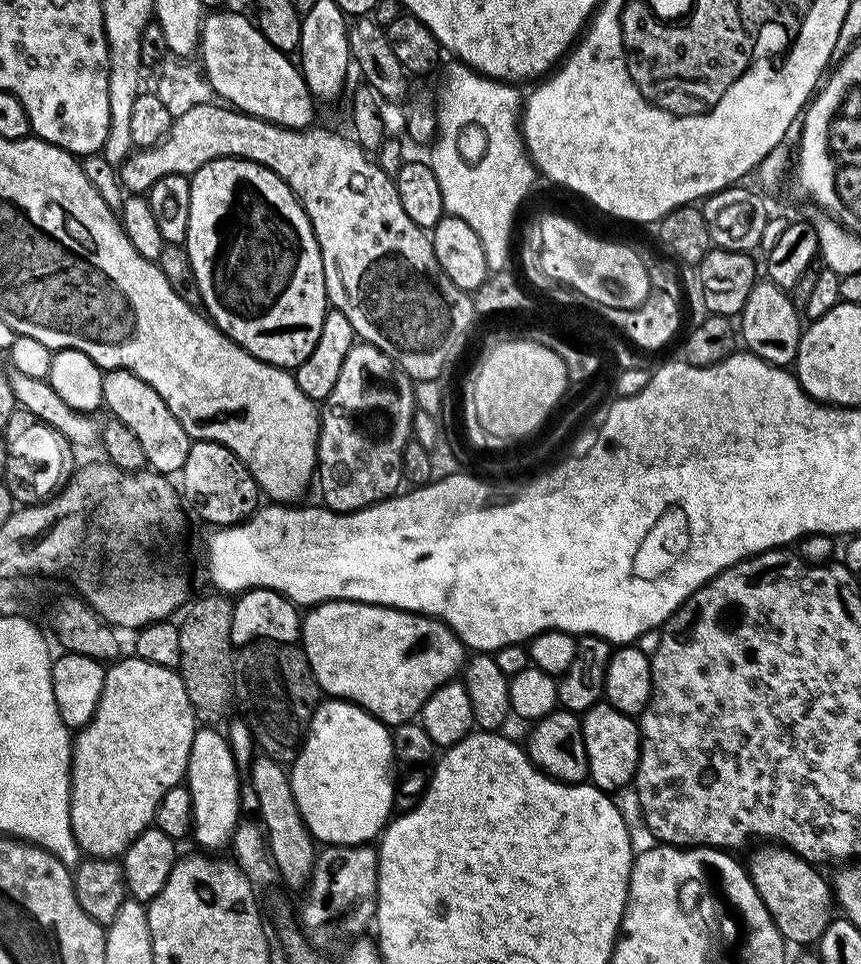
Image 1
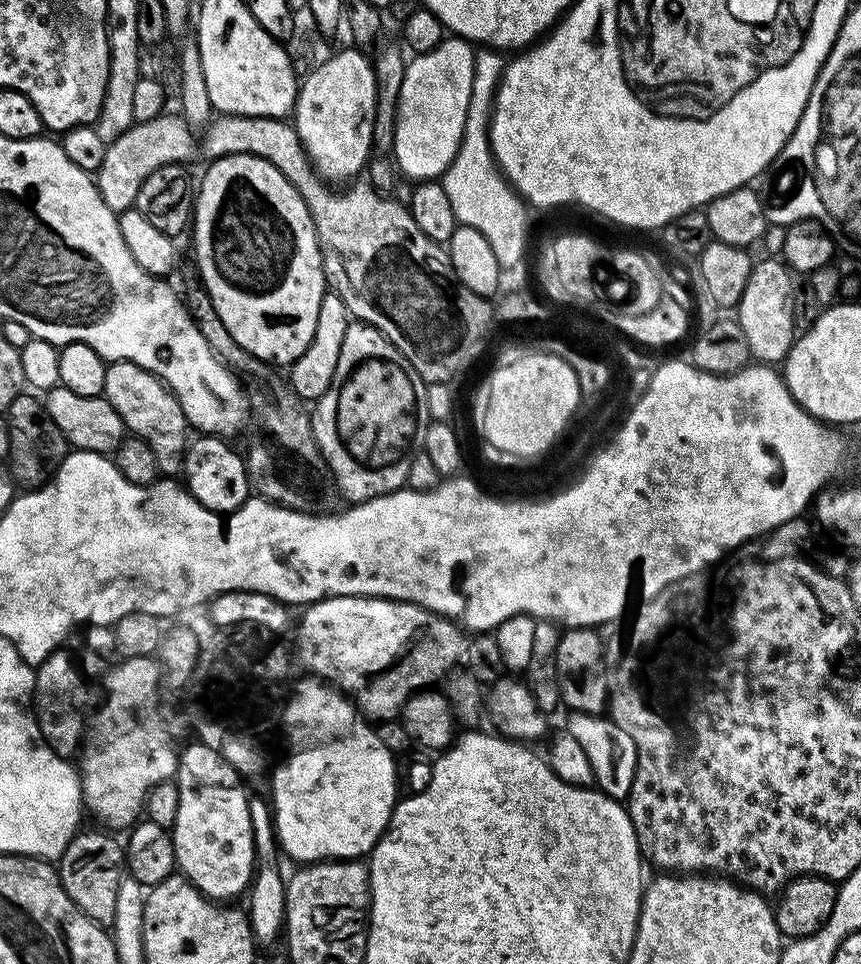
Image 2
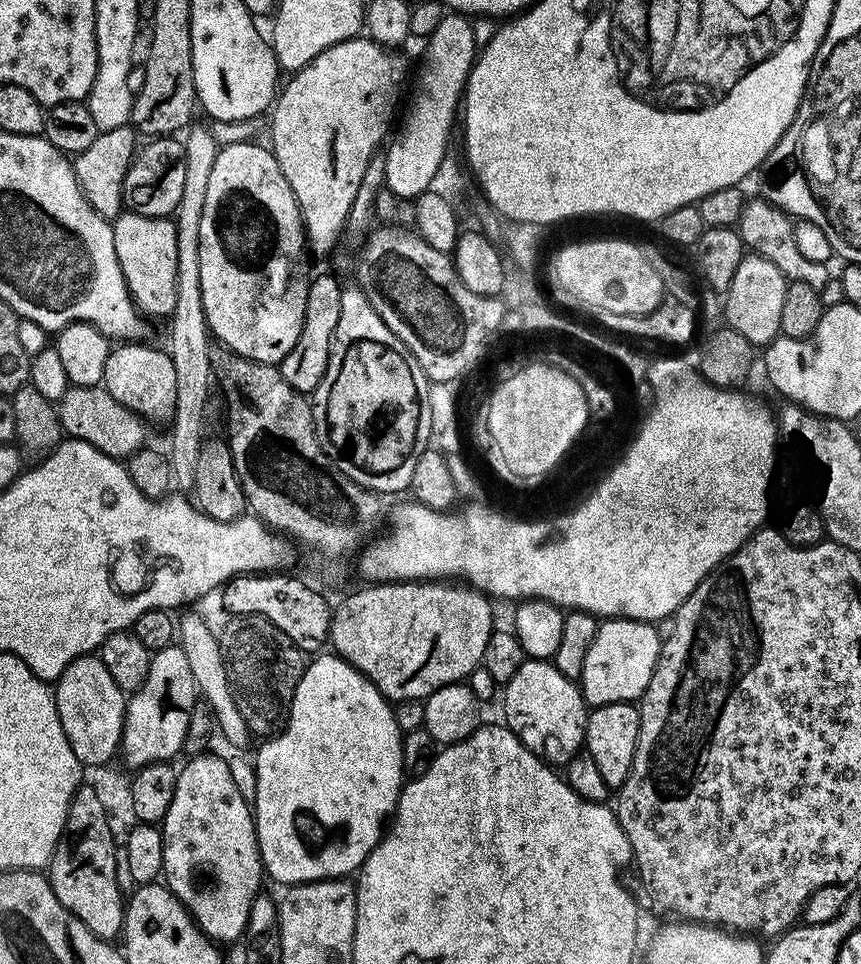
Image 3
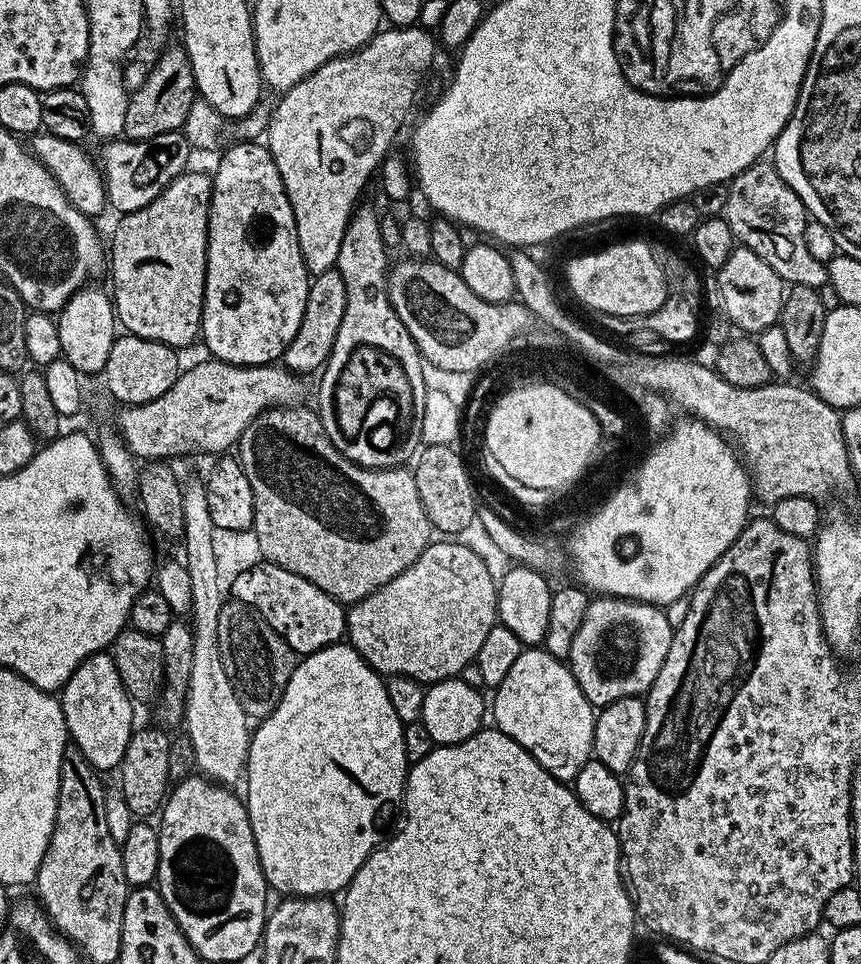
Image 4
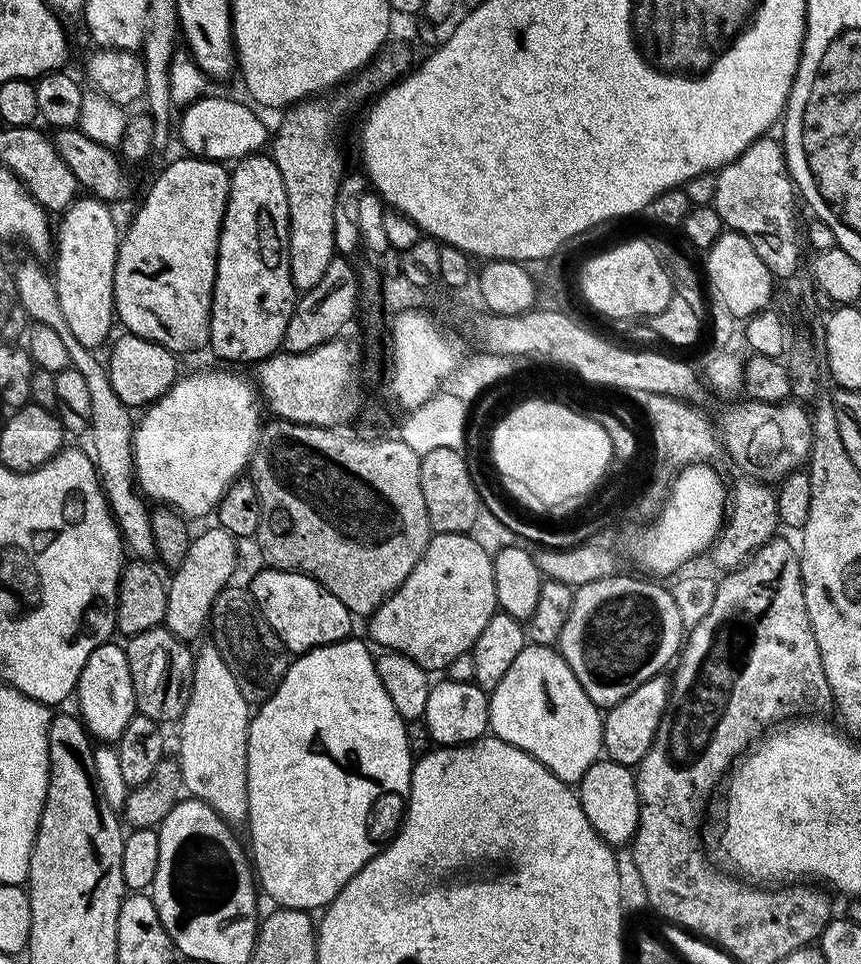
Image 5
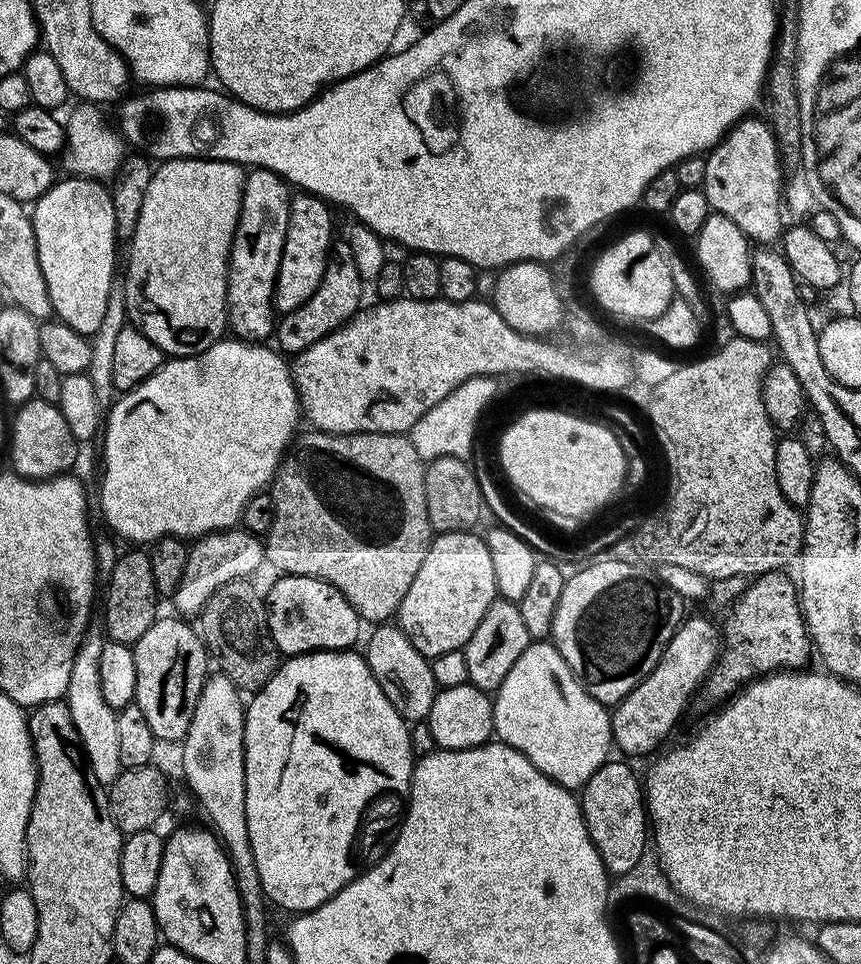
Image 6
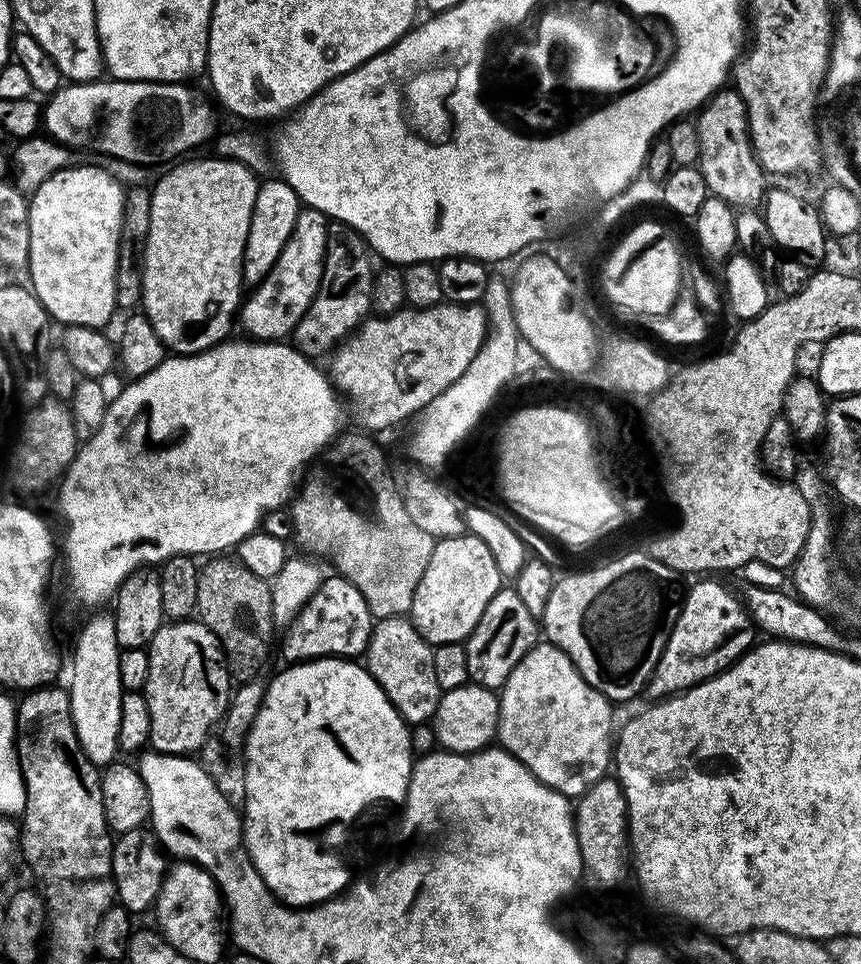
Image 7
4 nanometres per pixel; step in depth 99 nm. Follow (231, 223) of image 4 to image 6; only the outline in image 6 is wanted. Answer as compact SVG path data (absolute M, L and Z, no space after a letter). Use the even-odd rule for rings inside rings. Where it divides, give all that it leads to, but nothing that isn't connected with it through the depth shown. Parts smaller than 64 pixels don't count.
M258 168L247 173L244 201L240 207L240 221L232 243L228 270L228 323L239 339L264 342L274 332L272 312L276 275L286 242L289 205L290 188L283 176L268 168Z

